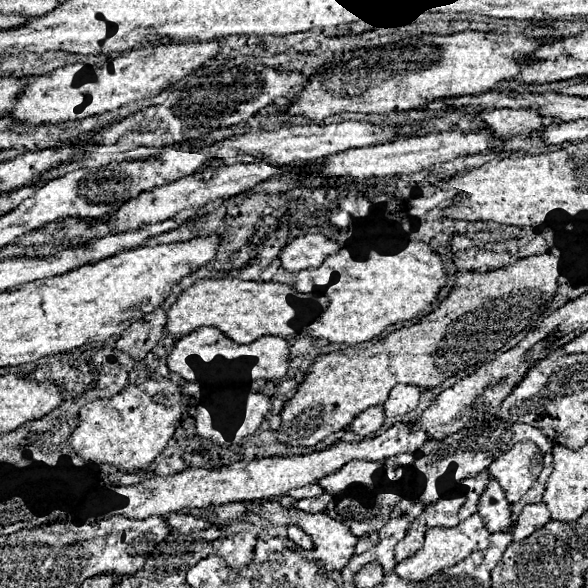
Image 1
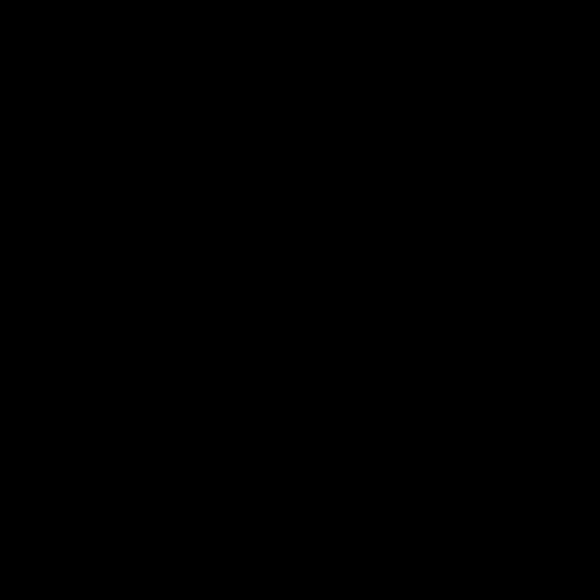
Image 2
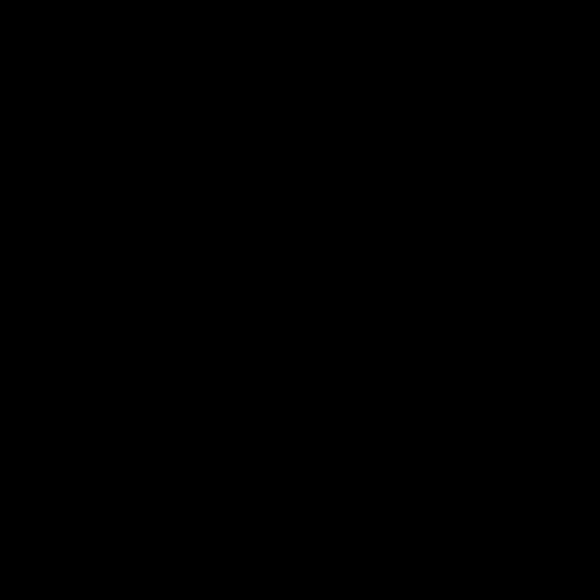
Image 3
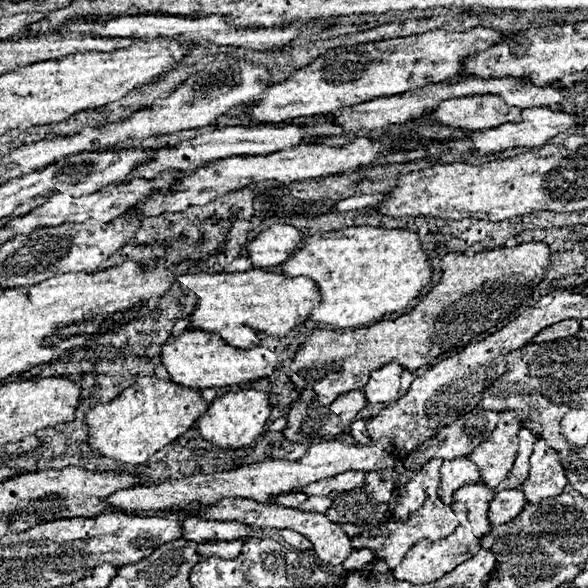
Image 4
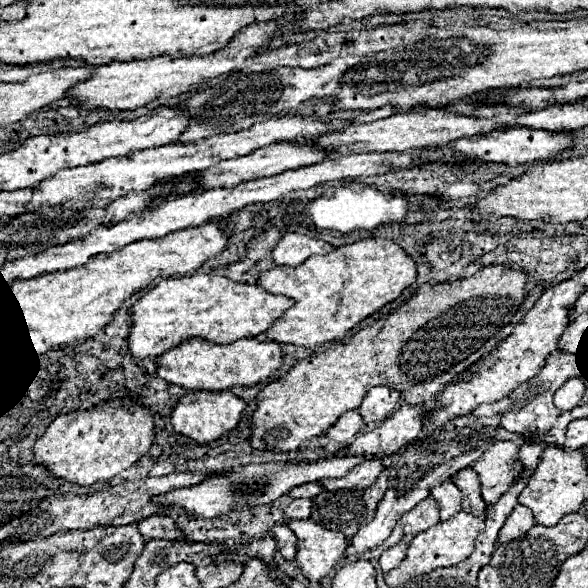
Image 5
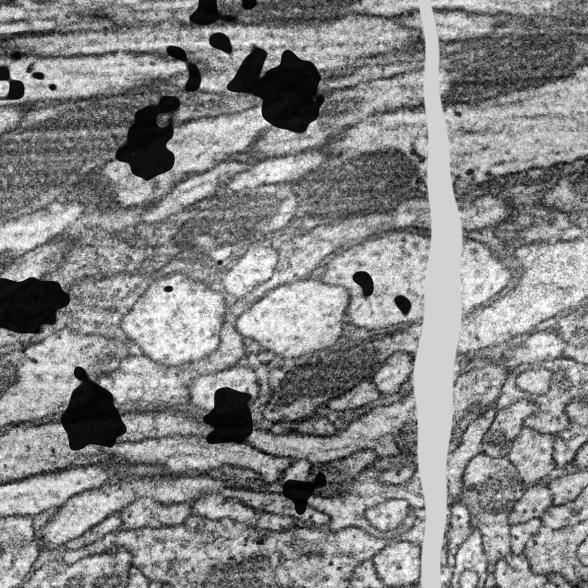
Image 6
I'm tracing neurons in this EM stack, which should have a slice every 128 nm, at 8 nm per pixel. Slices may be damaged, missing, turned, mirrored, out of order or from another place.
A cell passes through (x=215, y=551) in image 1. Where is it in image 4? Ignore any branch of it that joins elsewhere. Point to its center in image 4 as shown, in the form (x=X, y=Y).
(x=166, y=573)

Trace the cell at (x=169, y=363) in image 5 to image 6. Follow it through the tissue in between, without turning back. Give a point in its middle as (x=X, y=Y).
(x=180, y=321)

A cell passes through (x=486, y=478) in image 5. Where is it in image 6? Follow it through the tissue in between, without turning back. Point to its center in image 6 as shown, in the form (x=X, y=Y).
(x=533, y=452)

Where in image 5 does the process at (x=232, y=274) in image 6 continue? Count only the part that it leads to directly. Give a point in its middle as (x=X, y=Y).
(x=294, y=249)

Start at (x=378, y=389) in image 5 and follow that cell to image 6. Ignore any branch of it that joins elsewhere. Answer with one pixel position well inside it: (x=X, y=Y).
(x=389, y=377)

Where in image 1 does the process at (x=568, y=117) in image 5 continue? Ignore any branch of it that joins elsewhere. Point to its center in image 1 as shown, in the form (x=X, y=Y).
(x=503, y=122)

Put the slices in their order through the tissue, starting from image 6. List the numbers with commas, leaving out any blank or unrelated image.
6, 4, 1, 5

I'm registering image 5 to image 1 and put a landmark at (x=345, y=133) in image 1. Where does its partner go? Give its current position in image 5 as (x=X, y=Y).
(x=360, y=134)

